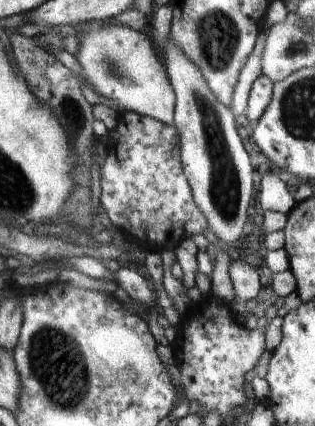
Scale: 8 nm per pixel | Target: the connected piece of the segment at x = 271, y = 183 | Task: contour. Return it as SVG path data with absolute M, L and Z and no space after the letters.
M272 171L262 175L258 189L258 199L260 199L263 211L267 209L268 211L280 211L280 213L288 216L297 203L290 195L286 184Z

